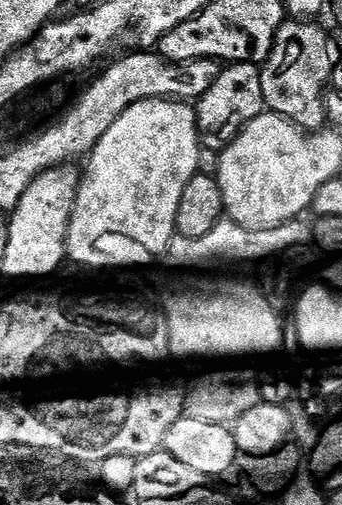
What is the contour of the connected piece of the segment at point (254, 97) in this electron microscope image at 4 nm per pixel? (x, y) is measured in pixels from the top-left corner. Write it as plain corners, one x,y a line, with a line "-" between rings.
230,63
219,72
216,83
196,102
198,114
198,136
201,144
225,147
252,119
256,119
266,109
264,87
260,87
261,68
254,63

